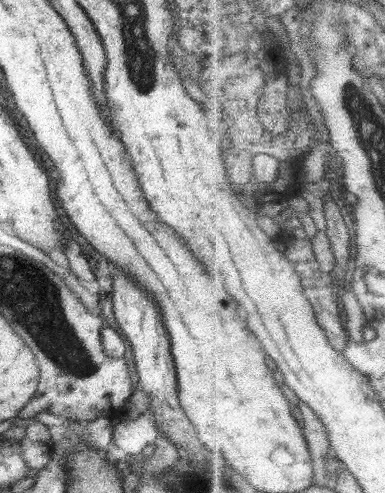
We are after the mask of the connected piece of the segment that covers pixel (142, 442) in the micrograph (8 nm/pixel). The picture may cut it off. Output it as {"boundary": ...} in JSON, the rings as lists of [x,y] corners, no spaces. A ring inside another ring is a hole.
{"boundary":[[[149,409],[134,420],[120,420],[113,430],[114,444],[125,452],[127,457],[140,455],[146,446],[161,436],[155,416]]]}

